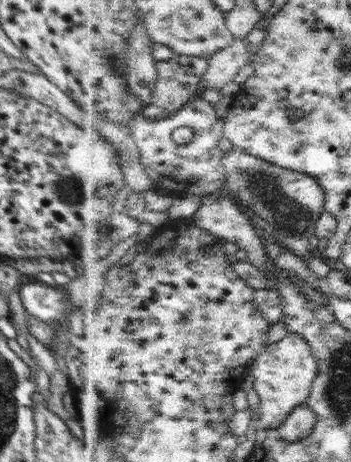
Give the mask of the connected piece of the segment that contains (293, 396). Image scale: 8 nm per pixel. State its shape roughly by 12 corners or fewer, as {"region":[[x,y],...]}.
{"region":[[308,339],[269,344],[251,373],[259,428],[276,431],[320,373]]}

